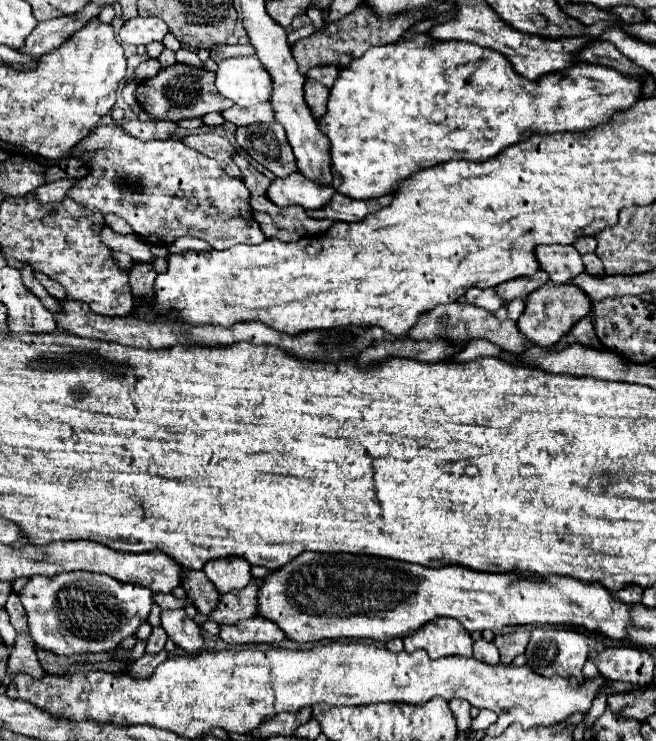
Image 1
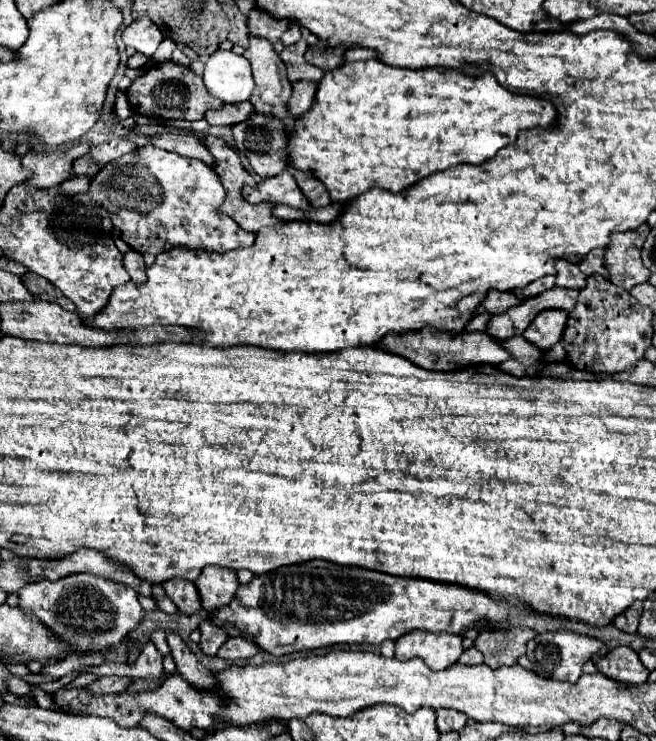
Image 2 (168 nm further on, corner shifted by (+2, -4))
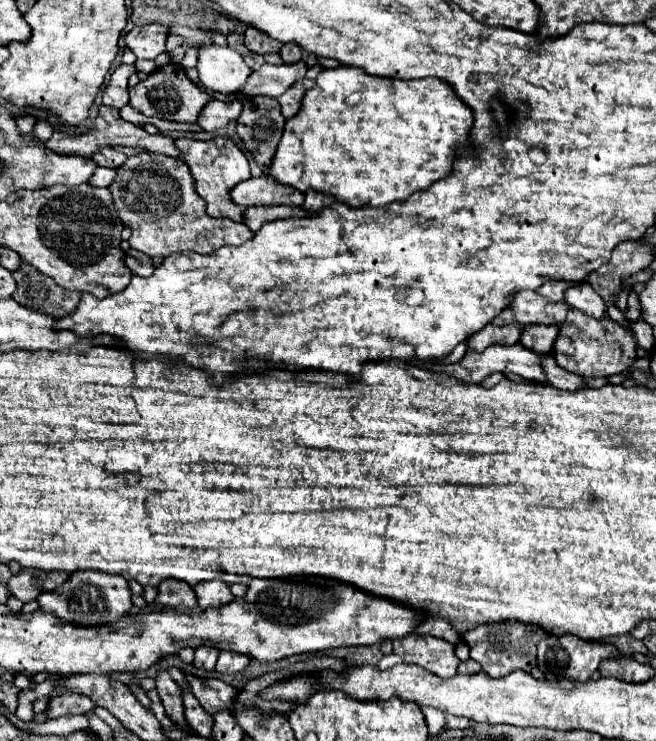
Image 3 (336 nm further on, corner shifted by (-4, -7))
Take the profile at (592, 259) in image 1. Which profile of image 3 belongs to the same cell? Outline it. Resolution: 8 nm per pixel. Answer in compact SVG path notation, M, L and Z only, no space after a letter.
M571 309L567 319L559 325L559 335L551 351L555 363L581 377L609 377L629 371L635 361L635 337L631 331L625 331L621 325L613 323L609 317L599 323L599 319L587 319L583 311Z

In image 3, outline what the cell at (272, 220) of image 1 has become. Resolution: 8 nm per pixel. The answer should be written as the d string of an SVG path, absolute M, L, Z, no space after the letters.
M177 137L175 147L179 149L179 159L183 159L189 165L191 175L197 181L197 193L207 203L207 215L239 221L239 215L243 215L245 207L233 205L229 191L237 183L249 179L251 173L249 173L249 161L247 161L245 153L235 145L235 141L231 141L229 137L215 137L211 141L195 141L195 139Z

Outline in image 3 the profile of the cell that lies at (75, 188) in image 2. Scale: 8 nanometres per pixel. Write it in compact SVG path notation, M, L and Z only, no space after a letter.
M97 167L95 175L89 181L89 185L93 185L93 187L109 187L113 183L113 179L115 179L115 171L113 169Z

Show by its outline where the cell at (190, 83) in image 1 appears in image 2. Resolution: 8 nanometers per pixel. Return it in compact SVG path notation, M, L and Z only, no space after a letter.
M175 62L153 64L145 74L141 74L127 90L127 98L131 110L149 118L165 118L165 120L201 120L207 110L219 110L223 106L221 100L209 96L203 78L193 74L187 66Z

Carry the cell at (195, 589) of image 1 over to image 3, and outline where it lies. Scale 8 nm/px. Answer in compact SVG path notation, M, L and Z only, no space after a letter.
M165 579L159 583L155 603L169 605L169 607L187 607L187 609L197 607L197 599L195 599L193 589L187 583L177 581L177 579Z

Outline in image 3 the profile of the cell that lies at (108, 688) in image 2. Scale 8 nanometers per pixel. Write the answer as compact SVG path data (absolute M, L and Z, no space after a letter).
M65 693L59 697L53 697L47 705L47 719L57 719L61 715L83 715L93 709L91 699L79 693Z

